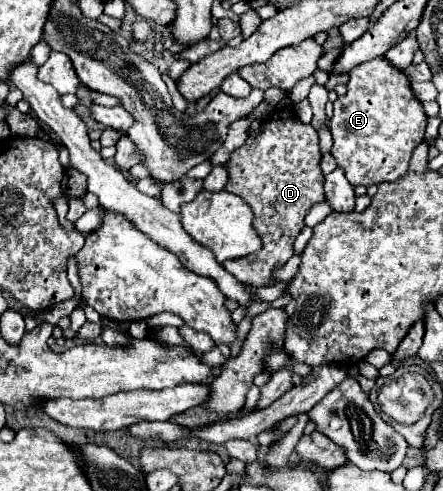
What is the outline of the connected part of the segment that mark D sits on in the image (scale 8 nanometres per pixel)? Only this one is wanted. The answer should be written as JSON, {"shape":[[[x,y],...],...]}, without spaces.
{"shape":[[[278,109],[264,121],[262,135],[248,137],[246,143],[230,155],[230,161],[226,163],[230,175],[226,191],[236,193],[250,203],[256,215],[254,227],[264,243],[256,255],[222,263],[222,267],[242,285],[274,285],[274,269],[284,267],[286,261],[294,255],[294,241],[304,227],[306,213],[324,197],[320,157],[316,129],[312,125],[304,125],[292,109]]]}

